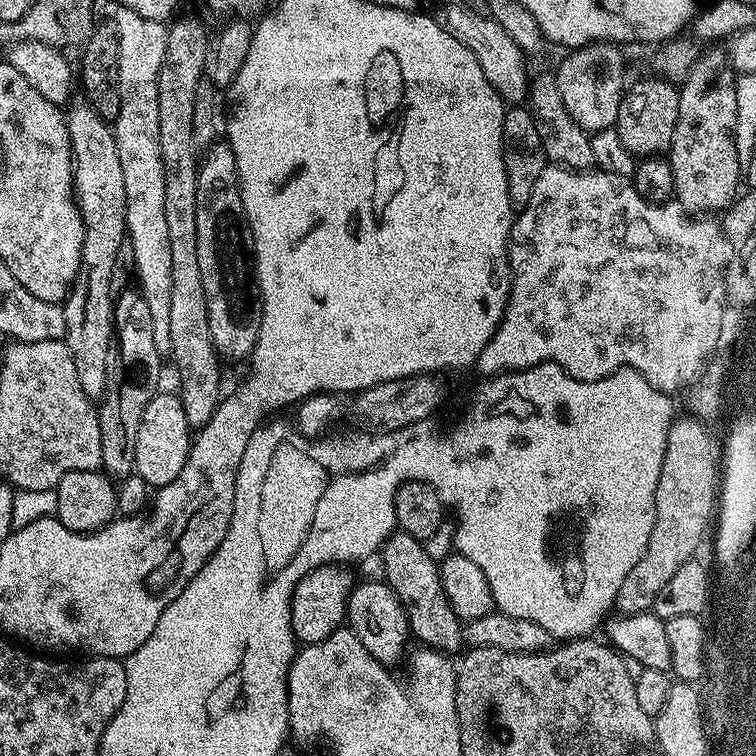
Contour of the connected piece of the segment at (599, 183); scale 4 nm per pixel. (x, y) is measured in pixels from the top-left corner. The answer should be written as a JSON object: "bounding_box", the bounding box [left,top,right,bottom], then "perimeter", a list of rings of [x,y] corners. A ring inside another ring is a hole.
{"bounding_box":[474,163,724,394],"perimeter":[[[549,163],[543,170],[542,174],[538,174],[538,182],[534,182],[534,194],[530,194],[530,202],[526,202],[518,212],[518,215],[512,222],[512,235],[508,238],[508,270],[512,277],[512,291],[508,294],[508,304],[504,308],[504,316],[500,320],[498,330],[490,338],[488,345],[482,350],[482,354],[477,358],[474,368],[475,371],[481,372],[481,377],[491,378],[501,375],[505,372],[518,372],[525,368],[532,368],[535,364],[556,364],[563,372],[573,376],[576,380],[601,380],[604,376],[609,376],[612,372],[618,371],[620,368],[632,368],[638,374],[642,374],[646,378],[646,382],[650,382],[650,386],[654,386],[660,392],[676,394],[679,388],[687,385],[692,386],[697,383],[693,377],[703,360],[705,353],[712,346],[712,341],[716,339],[716,331],[720,323],[720,264],[723,259],[722,245],[720,235],[724,233],[723,227],[719,223],[716,224],[715,219],[709,218],[707,215],[700,214],[693,218],[689,213],[684,211],[684,207],[675,202],[667,204],[651,204],[646,202],[646,198],[642,198],[638,194],[638,190],[633,186],[631,180],[623,180],[609,172],[601,172],[599,170],[577,170],[574,168],[566,168],[559,163]]]}

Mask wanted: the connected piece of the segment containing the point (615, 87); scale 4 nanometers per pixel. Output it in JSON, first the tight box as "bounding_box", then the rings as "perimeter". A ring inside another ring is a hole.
{"bounding_box":[554,42,626,134],"perimeter":[[[607,42],[584,44],[580,48],[571,49],[565,55],[568,57],[561,62],[560,69],[555,69],[554,75],[558,82],[558,90],[562,94],[562,102],[566,102],[566,110],[570,110],[570,118],[574,118],[574,122],[578,122],[578,126],[582,126],[582,130],[586,133],[591,134],[598,130],[616,127],[618,106],[622,102],[626,91],[624,56],[620,52],[623,51],[617,45]]]}

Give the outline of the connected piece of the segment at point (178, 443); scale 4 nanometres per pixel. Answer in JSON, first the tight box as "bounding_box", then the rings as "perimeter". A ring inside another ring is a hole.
{"bounding_box":[134,391,193,490],"perimeter":[[[157,391],[142,414],[142,422],[138,422],[138,438],[134,441],[135,475],[143,478],[152,490],[174,482],[182,474],[182,466],[186,466],[193,439],[179,395],[175,391]]]}

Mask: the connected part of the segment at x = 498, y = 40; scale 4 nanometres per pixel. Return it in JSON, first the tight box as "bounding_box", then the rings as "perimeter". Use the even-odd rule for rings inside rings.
{"bounding_box":[434,2,530,106],"perimeter":[[[460,2],[442,5],[437,12],[434,12],[434,18],[438,26],[442,26],[446,34],[450,34],[450,38],[458,38],[458,42],[462,42],[462,46],[466,46],[466,50],[470,50],[470,54],[478,58],[478,66],[482,66],[486,82],[494,86],[494,90],[504,101],[516,106],[527,97],[530,71],[528,72],[528,64],[524,61],[527,60],[526,54],[518,46],[518,42],[514,42],[514,38],[510,38],[510,34],[506,34],[506,30],[498,26],[496,20],[489,15],[478,14]]]}

